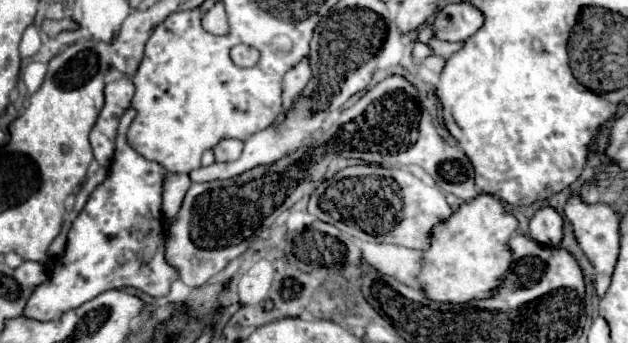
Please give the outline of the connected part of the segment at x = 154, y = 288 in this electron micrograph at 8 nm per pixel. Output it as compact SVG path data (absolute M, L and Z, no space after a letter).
M134 108L124 112L110 174L92 192L84 210L74 220L68 232L66 252L54 262L50 270L50 282L38 286L30 296L24 308L26 318L50 322L60 318L64 312L96 298L104 290L124 286L138 288L154 298L162 298L170 292L172 282L178 278L176 270L164 260L162 190L166 170L158 162L148 162L128 146L126 130L134 116Z

